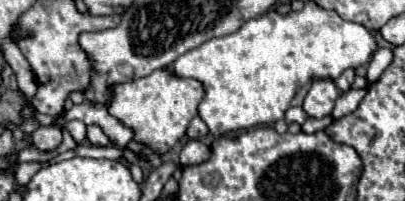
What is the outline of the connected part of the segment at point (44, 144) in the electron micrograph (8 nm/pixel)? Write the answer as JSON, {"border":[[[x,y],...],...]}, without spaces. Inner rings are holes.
{"border":[[[35,130],[31,140],[39,150],[53,152],[61,144],[61,130]]]}

